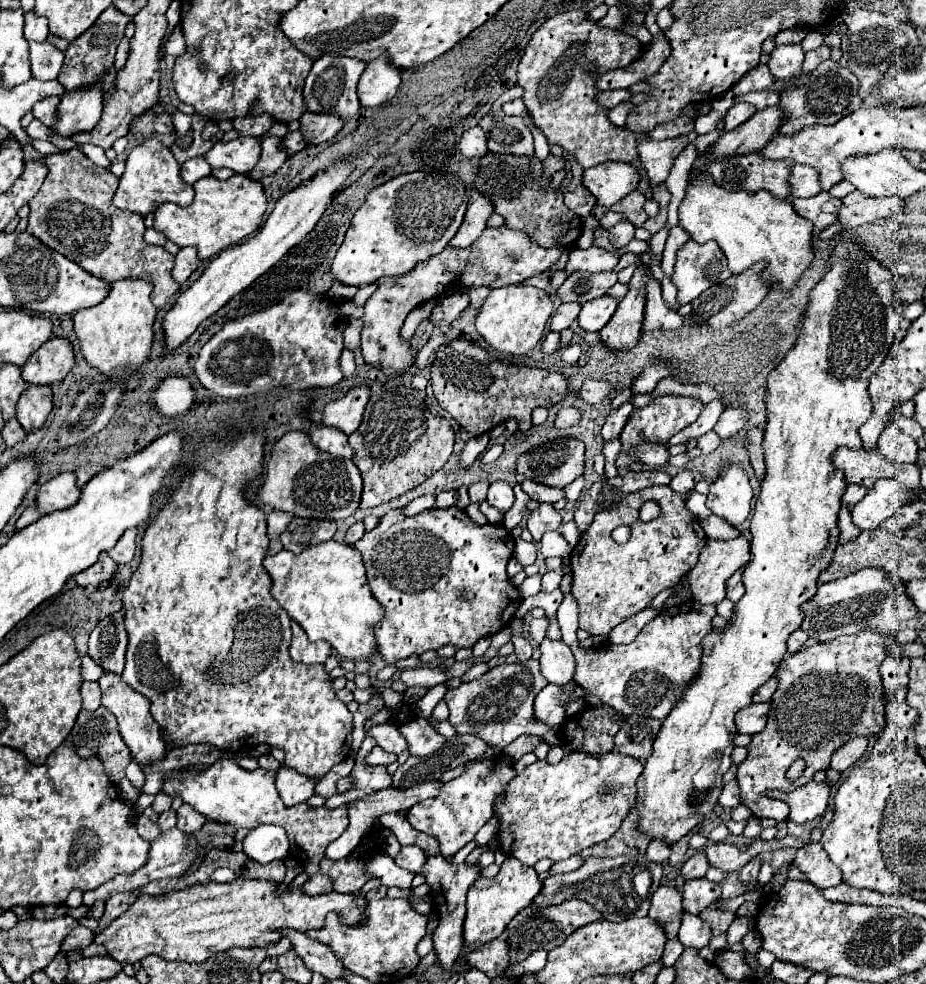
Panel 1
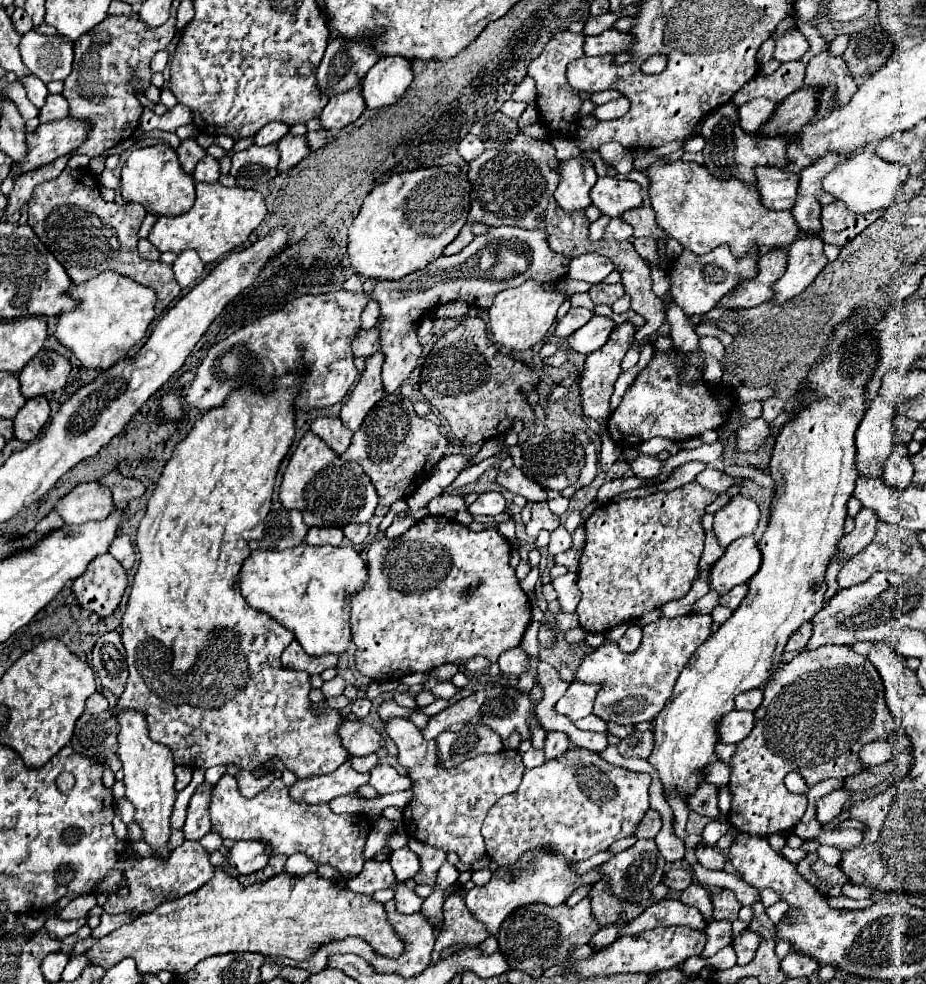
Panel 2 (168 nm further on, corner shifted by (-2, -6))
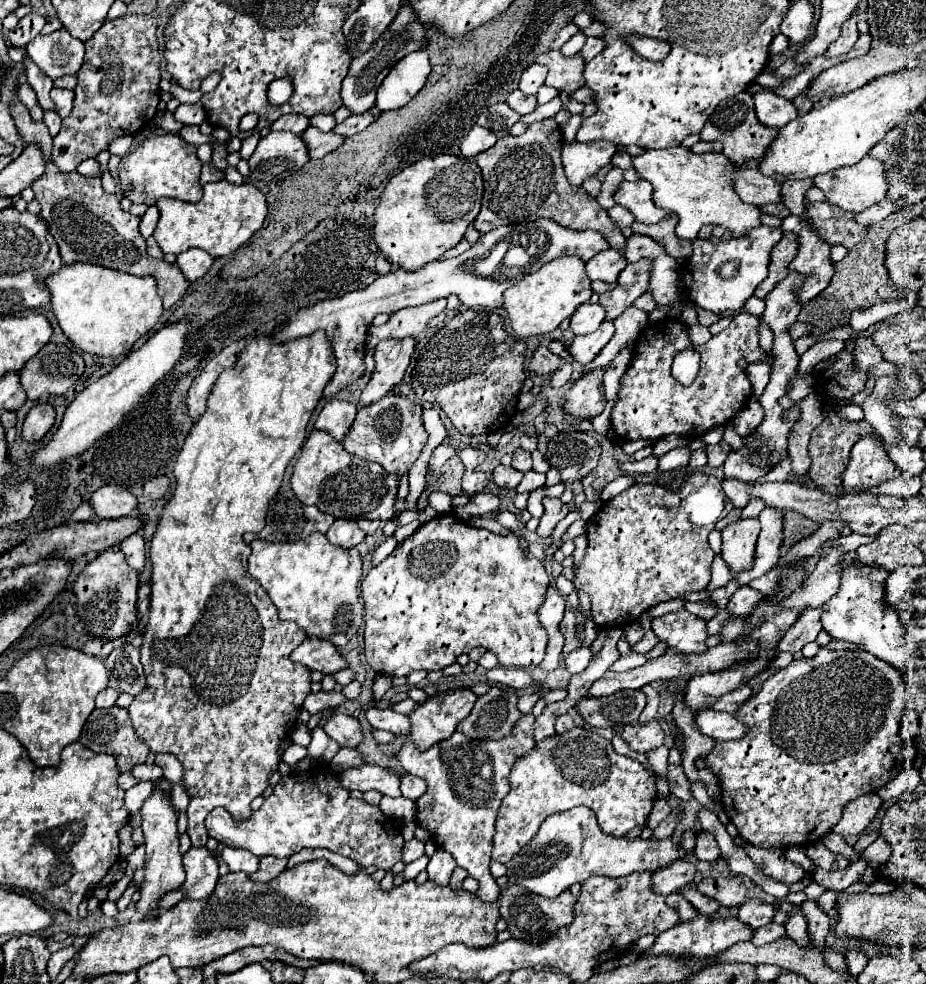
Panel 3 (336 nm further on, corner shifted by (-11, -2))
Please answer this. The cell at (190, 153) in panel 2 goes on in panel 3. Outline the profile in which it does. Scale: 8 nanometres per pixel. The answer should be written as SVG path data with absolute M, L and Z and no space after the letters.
M202 164L202 174L200 174L200 182L202 182L202 184L216 182L216 180L222 180L222 178L224 178L224 172L216 170L216 168L210 166L210 164Z

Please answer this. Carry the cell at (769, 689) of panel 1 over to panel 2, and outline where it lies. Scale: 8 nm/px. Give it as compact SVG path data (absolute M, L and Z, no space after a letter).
M755 688L755 690L749 690L749 692L741 692L739 696L735 696L735 710L757 710L759 702L763 700L763 690L761 688Z

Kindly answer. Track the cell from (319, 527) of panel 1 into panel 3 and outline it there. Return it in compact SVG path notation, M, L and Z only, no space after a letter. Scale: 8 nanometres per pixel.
M334 520L334 524L330 526L328 530L328 540L334 544L334 546L340 546L340 548L354 548L358 542L364 540L364 532L356 526L356 522L352 520Z

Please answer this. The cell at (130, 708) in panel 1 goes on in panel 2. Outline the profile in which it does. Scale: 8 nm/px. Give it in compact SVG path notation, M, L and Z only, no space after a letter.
M123 710L117 714L117 718L119 718L119 726L121 726L117 754L123 764L123 774L125 774L123 776L125 796L135 806L135 822L143 830L143 840L155 850L155 854L161 860L167 860L171 856L171 848L167 846L169 836L171 836L169 816L173 812L173 804L177 798L177 790L173 788L175 764L171 758L171 750L167 750L167 746L159 746L159 744L151 742L143 714L139 714L135 710Z

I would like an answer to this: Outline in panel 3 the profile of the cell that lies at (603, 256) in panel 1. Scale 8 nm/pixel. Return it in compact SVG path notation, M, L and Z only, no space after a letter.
M602 250L592 260L586 262L586 274L590 280L616 282L618 274L624 270L626 260L616 250Z

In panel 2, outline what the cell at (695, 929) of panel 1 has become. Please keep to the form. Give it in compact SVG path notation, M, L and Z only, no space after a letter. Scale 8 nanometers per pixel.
M719 920L719 922L709 922L705 928L707 932L707 946L703 950L703 958L711 958L717 954L721 948L729 946L733 940L733 928L729 920Z

